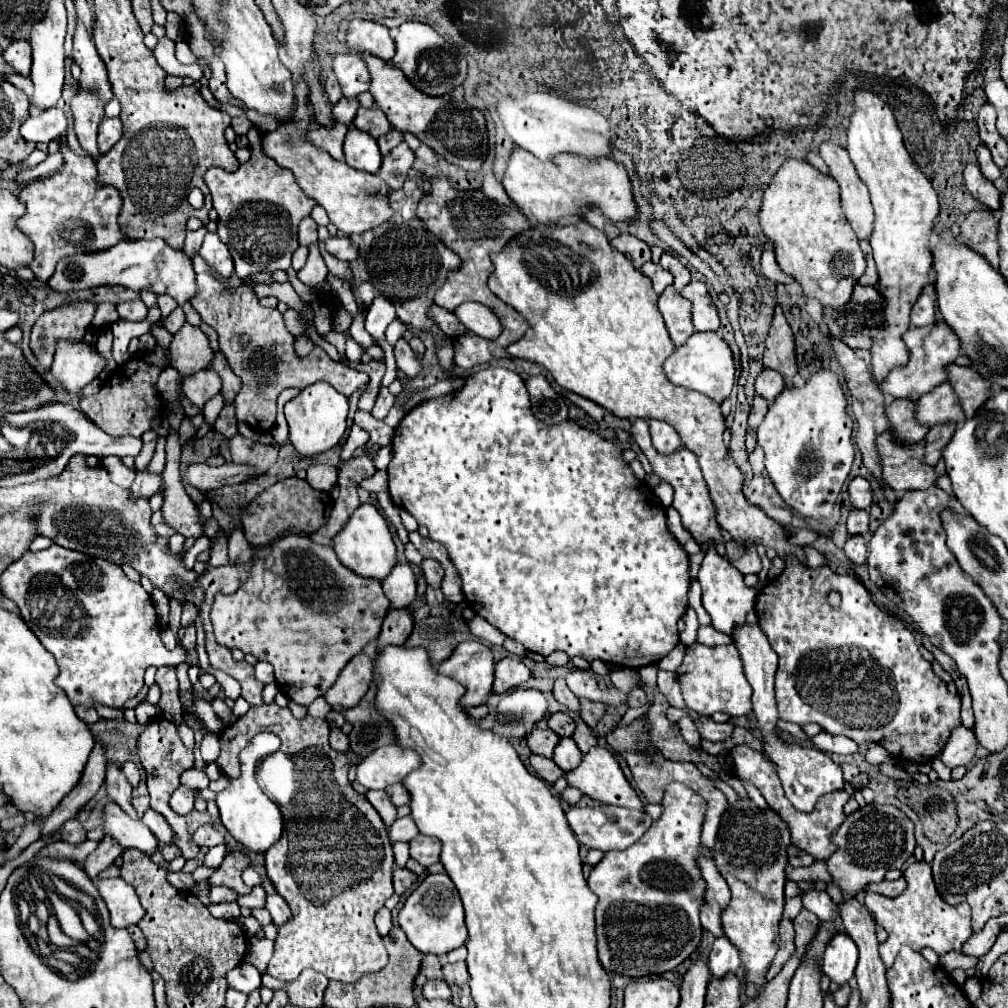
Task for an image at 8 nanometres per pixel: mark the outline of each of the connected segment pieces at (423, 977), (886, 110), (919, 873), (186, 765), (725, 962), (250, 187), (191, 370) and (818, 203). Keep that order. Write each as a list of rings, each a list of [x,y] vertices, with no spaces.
[[[424,955],[422,967],[415,979],[415,985],[422,987],[428,979],[444,979],[442,965],[436,955]]]
[[[856,91],[854,113],[848,127],[848,153],[860,179],[870,191],[876,215],[870,245],[878,267],[878,289],[886,299],[886,327],[882,327],[882,331],[874,331],[870,367],[874,381],[882,383],[888,371],[902,367],[902,363],[910,357],[902,343],[902,335],[910,327],[912,305],[922,293],[922,287],[928,283],[928,269],[932,265],[930,235],[938,219],[938,197],[930,181],[908,155],[890,107],[870,91]]]
[[[926,861],[908,865],[908,869],[904,871],[904,877],[908,881],[908,889],[902,895],[882,897],[882,895],[874,895],[872,891],[868,891],[866,901],[864,901],[868,911],[876,919],[876,923],[888,931],[888,939],[880,945],[880,959],[884,961],[886,969],[892,967],[894,957],[902,945],[908,945],[918,953],[924,947],[930,947],[940,957],[950,951],[962,951],[962,945],[972,935],[970,907],[966,907],[966,903],[958,903],[956,907],[948,905],[938,895],[934,887],[934,879],[932,879],[932,869]]]
[[[154,719],[140,735],[140,745],[138,745],[138,755],[140,755],[140,761],[148,773],[148,791],[150,791],[150,807],[154,811],[158,811],[166,821],[168,825],[174,829],[174,843],[180,847],[184,859],[194,859],[198,855],[198,845],[192,841],[192,835],[188,833],[188,823],[186,823],[186,817],[174,813],[168,805],[170,801],[170,795],[174,793],[174,789],[180,785],[180,773],[190,769],[194,765],[194,753],[190,749],[184,747],[180,735],[178,735],[178,729],[174,723],[170,721],[164,721],[164,719]]]
[[[724,935],[718,937],[714,941],[714,947],[710,951],[708,957],[708,967],[712,971],[714,977],[722,977],[728,971],[738,971],[742,965],[742,961],[738,959],[738,951],[734,951],[734,945],[730,943],[730,939],[726,939]]]
[[[256,129],[248,131],[252,157],[234,173],[208,169],[206,185],[212,193],[214,209],[218,211],[218,237],[232,253],[236,275],[258,275],[262,271],[288,269],[292,253],[298,247],[298,223],[310,215],[316,205],[298,187],[290,169],[280,167],[262,151],[262,137]]]
[[[184,323],[184,327],[174,335],[170,343],[170,365],[182,375],[194,375],[206,369],[214,359],[214,351],[208,345],[208,337],[200,327]]]
[[[788,159],[764,191],[760,223],[774,243],[782,271],[794,275],[806,297],[814,297],[826,307],[842,307],[850,299],[866,261],[858,237],[842,213],[838,183],[832,177],[822,175],[806,161]]]

